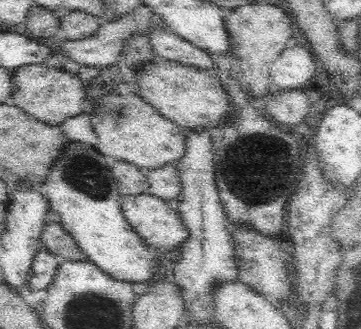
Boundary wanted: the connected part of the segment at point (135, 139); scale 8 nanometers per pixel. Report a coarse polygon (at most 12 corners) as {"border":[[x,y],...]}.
{"border":[[124,89],[88,113],[96,148],[144,171],[185,154],[185,128]]}

